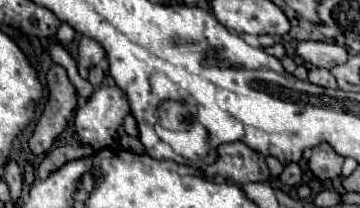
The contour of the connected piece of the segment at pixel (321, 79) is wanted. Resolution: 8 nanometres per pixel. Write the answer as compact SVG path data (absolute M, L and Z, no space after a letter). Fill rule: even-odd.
M311 68L309 70L309 80L313 84L319 84L319 86L327 86L327 88L337 88L337 82L333 78L333 74L325 68Z

